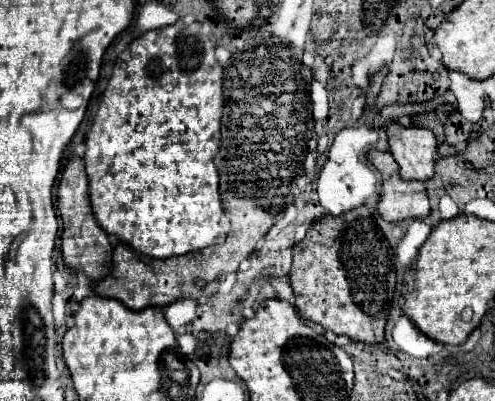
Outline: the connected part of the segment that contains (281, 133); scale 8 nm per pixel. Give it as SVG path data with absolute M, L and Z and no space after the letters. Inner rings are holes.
M260 44L256 48L234 52L228 64L224 66L224 114L222 114L222 144L216 156L216 168L220 172L220 196L224 210L230 216L232 230L228 232L224 244L210 246L200 252L172 256L168 260L146 258L134 254L128 260L116 258L112 264L110 282L96 282L94 290L100 296L116 298L132 310L142 310L148 306L168 306L180 298L198 300L202 296L212 296L218 292L220 282L228 272L236 272L240 262L246 260L254 250L258 240L284 216L286 196L294 190L296 180L306 174L304 160L308 154L320 156L320 138L314 132L312 102L310 102L310 82L312 70L302 62L302 50L290 44ZM196 280L204 280L204 286L198 286Z

